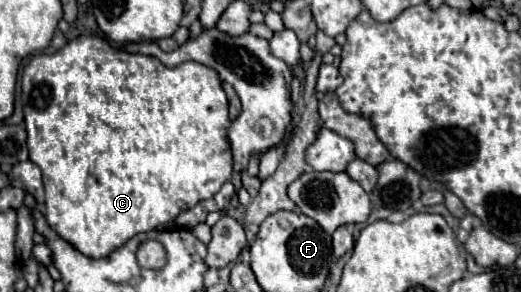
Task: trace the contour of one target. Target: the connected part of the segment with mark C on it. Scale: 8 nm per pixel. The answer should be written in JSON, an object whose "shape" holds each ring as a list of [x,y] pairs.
{"shape":[[[80,35],[68,41],[60,51],[52,55],[34,55],[22,71],[22,105],[24,105],[24,127],[28,133],[30,161],[42,169],[44,189],[46,189],[46,221],[48,225],[70,245],[74,245],[82,255],[92,259],[102,259],[126,243],[136,233],[158,229],[160,225],[170,225],[174,219],[196,203],[210,199],[232,175],[232,157],[226,141],[228,127],[228,101],[222,91],[220,79],[214,69],[200,63],[188,61],[178,67],[166,67],[152,55],[130,53],[126,49],[114,47],[98,35]]]}

